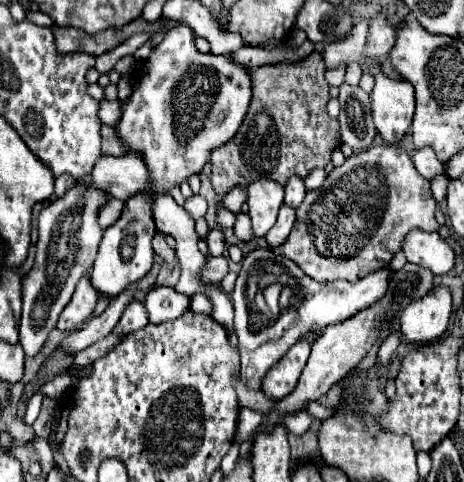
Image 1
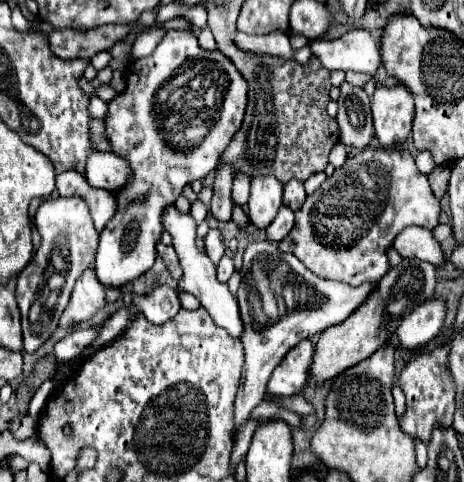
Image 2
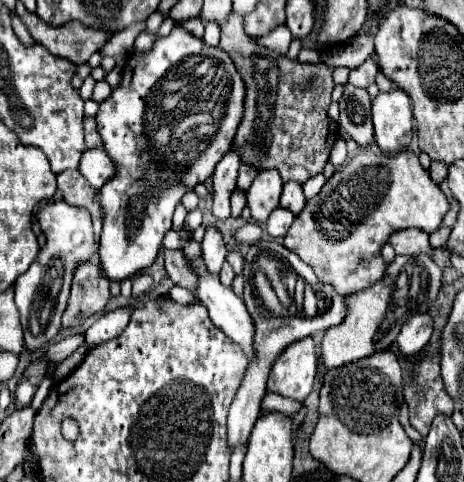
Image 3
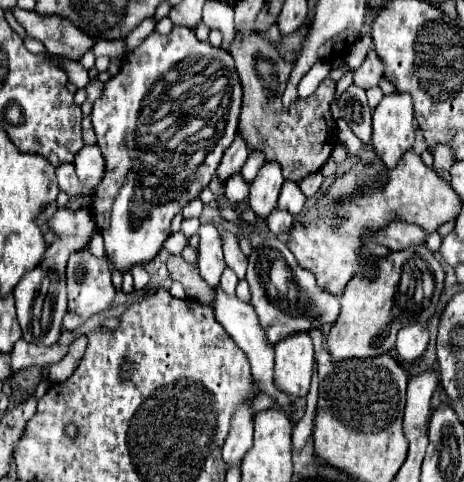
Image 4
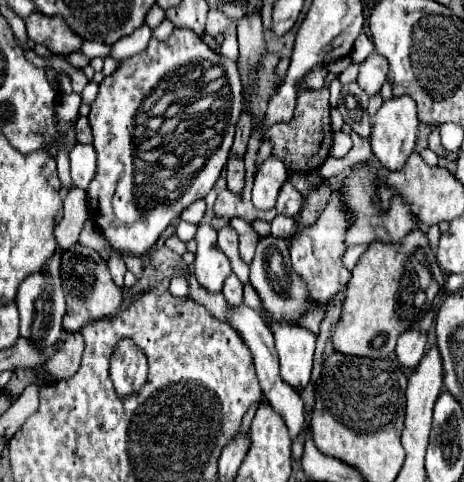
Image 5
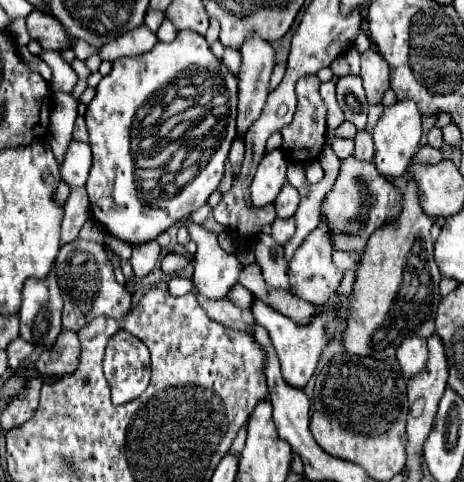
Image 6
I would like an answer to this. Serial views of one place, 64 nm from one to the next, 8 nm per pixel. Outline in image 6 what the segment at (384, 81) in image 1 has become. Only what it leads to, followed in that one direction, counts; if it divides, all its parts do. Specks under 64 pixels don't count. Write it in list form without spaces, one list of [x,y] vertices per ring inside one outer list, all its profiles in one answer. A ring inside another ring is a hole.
[[[398,100],[392,106],[386,106],[378,124],[372,130],[374,162],[380,174],[382,176],[402,176],[418,150],[420,136],[422,136],[422,116],[414,100]]]

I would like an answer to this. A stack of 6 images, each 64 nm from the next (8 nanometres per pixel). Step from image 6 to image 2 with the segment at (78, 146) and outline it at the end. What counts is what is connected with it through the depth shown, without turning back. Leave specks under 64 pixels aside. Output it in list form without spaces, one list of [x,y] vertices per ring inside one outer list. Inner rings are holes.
[[[94,152],[86,164],[86,180],[92,188],[108,192],[122,192],[132,180],[132,168],[128,160],[114,152]]]

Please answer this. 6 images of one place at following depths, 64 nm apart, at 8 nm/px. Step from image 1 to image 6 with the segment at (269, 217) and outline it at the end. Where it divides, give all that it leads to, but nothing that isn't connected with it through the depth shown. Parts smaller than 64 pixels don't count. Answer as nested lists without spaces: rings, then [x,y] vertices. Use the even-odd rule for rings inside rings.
[[[274,150],[262,158],[250,186],[254,206],[268,206],[276,200],[280,188],[286,182],[286,166],[288,162],[280,150]]]

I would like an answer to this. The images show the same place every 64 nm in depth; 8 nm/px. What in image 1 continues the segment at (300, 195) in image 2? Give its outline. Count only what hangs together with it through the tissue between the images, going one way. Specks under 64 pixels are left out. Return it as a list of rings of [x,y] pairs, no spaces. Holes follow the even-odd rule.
[[[290,176],[288,184],[284,186],[286,194],[284,194],[284,204],[292,206],[292,208],[298,208],[300,202],[304,200],[304,194],[306,194],[306,186],[302,182],[302,178],[298,176]]]

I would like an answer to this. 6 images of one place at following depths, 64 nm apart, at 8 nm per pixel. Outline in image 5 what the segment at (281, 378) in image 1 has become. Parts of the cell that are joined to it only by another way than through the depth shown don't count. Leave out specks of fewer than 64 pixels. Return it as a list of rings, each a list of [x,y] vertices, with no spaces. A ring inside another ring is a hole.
[[[272,324],[276,350],[280,358],[280,376],[296,392],[302,392],[310,382],[316,338],[310,330],[292,324]]]

